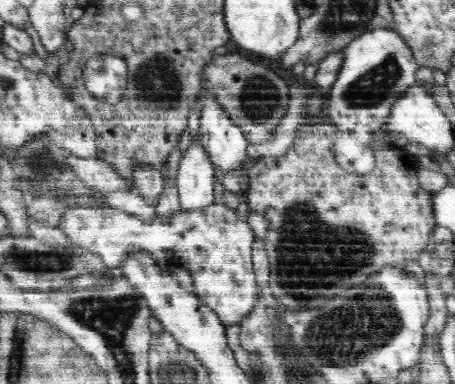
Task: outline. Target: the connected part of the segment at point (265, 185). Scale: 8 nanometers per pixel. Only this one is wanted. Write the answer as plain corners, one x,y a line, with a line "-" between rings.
329,123
324,124
307,124
303,127
299,127
296,129
295,139
292,140
291,147
288,148
286,152
284,152
283,157
281,159
277,159
277,157
273,157
272,155
260,156
259,159
255,160
254,163
247,169
246,177
249,178
249,188
247,190
247,198
245,200
249,203
249,209
253,209
255,213
259,213
259,215
263,215
267,221
269,221
269,225
266,229
266,234
264,238
265,249
268,255
268,260
270,265
270,282
269,287
271,289
271,293
273,295
277,295
277,300
281,301
283,299
283,304
286,307
293,308
296,310
297,308
311,308
311,307
319,307
319,303
327,303
327,297
329,299
332,295
341,295
347,287
353,287
353,285
357,285
357,283
365,283
365,279
371,275
371,273
375,273
375,271
379,271
379,269
383,270
383,267
387,267
389,263
391,263
391,267
397,267
399,269
404,269
405,262
407,260
417,260
419,257
419,253
428,246
432,241
432,231
437,226
436,219
434,218
434,194
427,192
425,189
419,186
419,181
417,180
417,169
419,167
418,162
415,160
415,156
409,155
405,149
401,146
393,146
385,143
379,143
378,147
375,147
374,156
376,164
374,165
374,169
370,171
369,174
356,175
348,173
348,171
343,170
339,164
335,161
335,154
332,153
332,141
335,140
335,129
334,125

